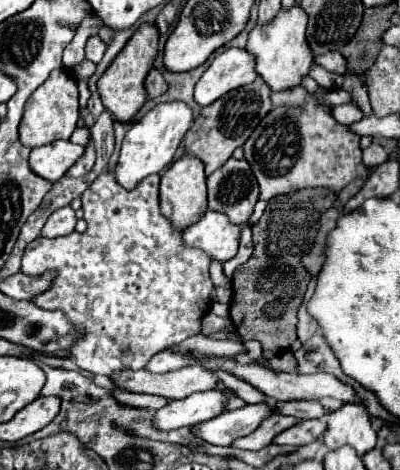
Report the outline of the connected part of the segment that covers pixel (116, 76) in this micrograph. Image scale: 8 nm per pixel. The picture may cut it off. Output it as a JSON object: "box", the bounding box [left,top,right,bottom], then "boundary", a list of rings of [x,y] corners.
{"box":[98,23,158,123],"boundary":[[[142,23],[136,33],[128,39],[124,49],[114,57],[110,67],[104,71],[104,75],[98,79],[98,93],[102,97],[104,107],[122,123],[128,123],[136,111],[142,107],[146,101],[146,91],[144,91],[144,77],[152,69],[152,61],[158,53],[158,27],[154,23]]]}

